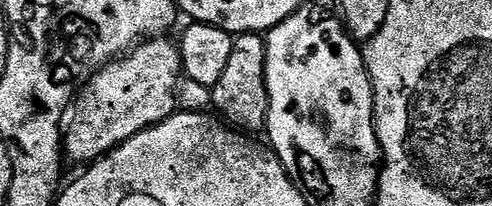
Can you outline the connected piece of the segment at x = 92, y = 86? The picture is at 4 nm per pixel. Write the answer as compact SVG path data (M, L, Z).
M161 36L141 42L127 56L108 63L83 87L78 98L80 114L71 115L70 125L62 138L62 150L67 157L69 154L76 162L91 164L126 140L138 136L138 132L149 130L177 113L182 67L179 45L170 39Z

